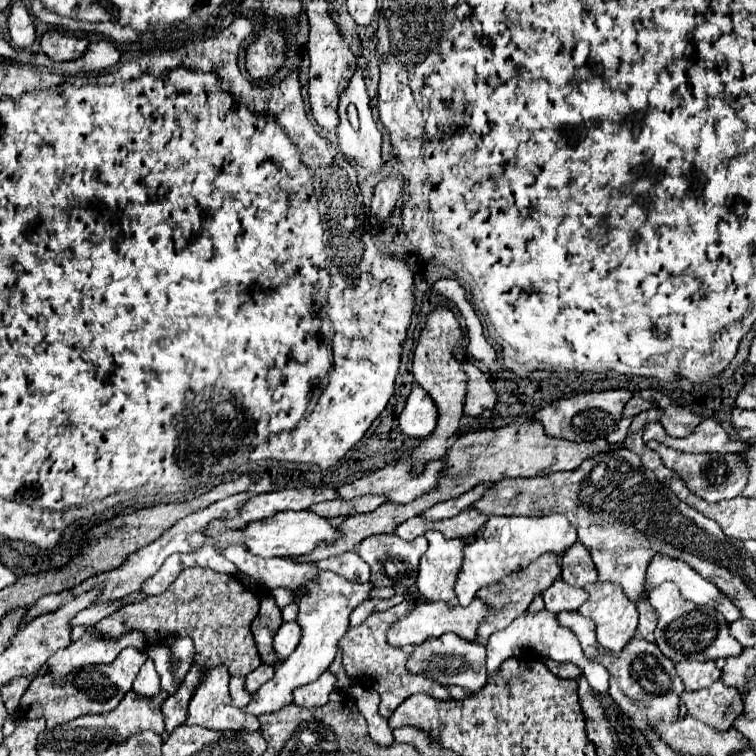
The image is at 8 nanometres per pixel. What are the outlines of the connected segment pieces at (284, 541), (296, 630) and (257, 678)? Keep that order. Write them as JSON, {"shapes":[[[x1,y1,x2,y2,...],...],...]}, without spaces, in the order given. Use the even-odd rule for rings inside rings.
{"shapes":[[[285,510,285,512,277,512,273,518,251,522,243,530,227,530,219,536,219,540,223,542,223,546,227,546,231,542,243,542,249,546,249,550,253,554,257,554,261,558,305,556,305,554,309,554,309,550,315,550,321,542,333,544,339,538,337,522,339,520,333,520,333,518,321,518,321,516,313,514,311,510]],[[283,622,273,638,273,652,275,652,275,666,281,666,281,662,295,650,297,642,301,638,301,628,297,622]],[[261,664,257,670,253,670,249,676,247,676,247,682,245,682,245,688,249,688,249,692,255,692,261,684,265,684,271,676,273,676,275,668,271,664]]]}

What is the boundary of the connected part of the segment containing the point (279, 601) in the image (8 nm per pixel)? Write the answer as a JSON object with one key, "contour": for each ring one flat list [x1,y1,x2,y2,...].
{"contour":[[275,588,270,590,271,595,276,600,276,604,280,609,283,609,287,605,291,604,295,600,295,596,291,590,287,590,284,588]]}

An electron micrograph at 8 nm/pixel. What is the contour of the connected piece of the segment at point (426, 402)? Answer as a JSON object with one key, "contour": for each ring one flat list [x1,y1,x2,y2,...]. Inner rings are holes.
{"contour":[[415,382,399,416,399,426,411,438,429,438,437,426,437,404]]}

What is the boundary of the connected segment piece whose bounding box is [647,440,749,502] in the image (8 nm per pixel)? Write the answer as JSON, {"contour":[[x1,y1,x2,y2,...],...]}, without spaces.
{"contour":[[651,440,647,446,661,456,661,460,667,468,675,470,681,478,685,478,687,488,693,494,697,494,699,498,703,498,707,502,737,498,745,490,749,470,745,466,745,460,743,460,741,454,691,454,691,452,681,452,681,450,669,448,669,446,665,446,657,440]]}

